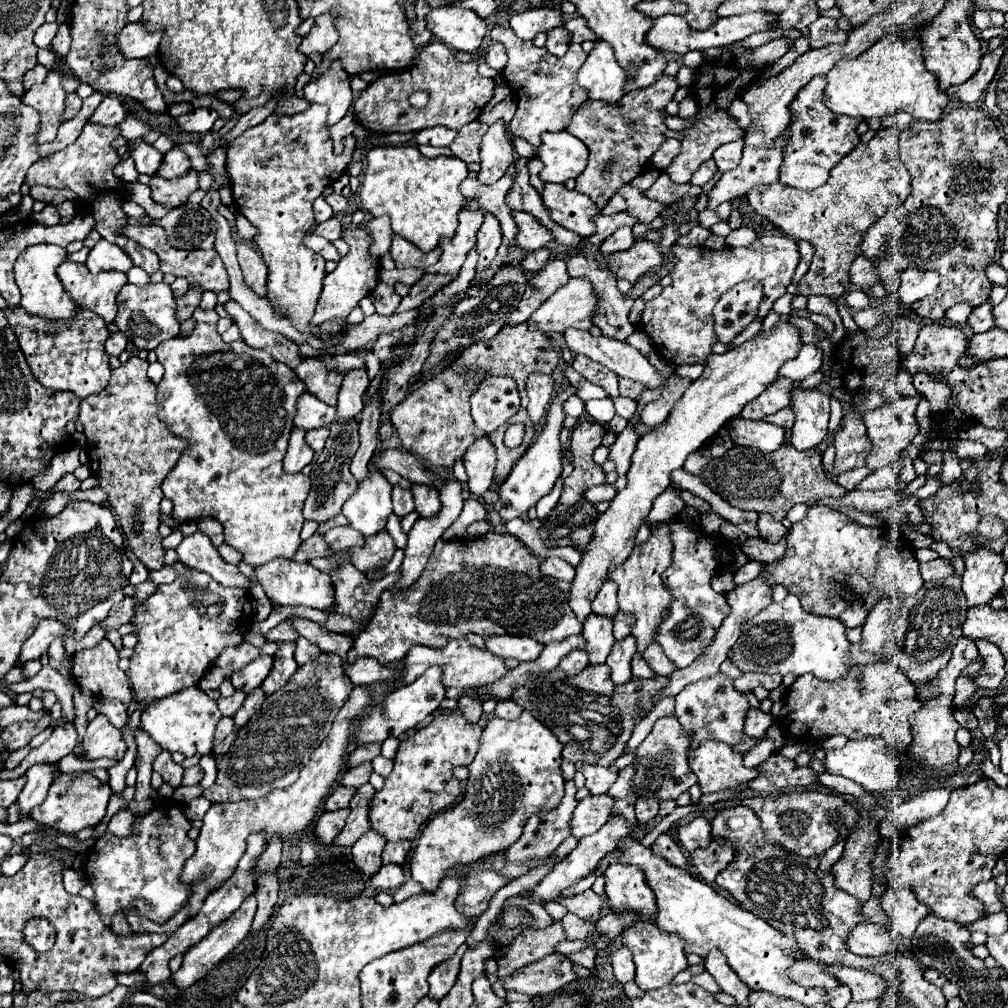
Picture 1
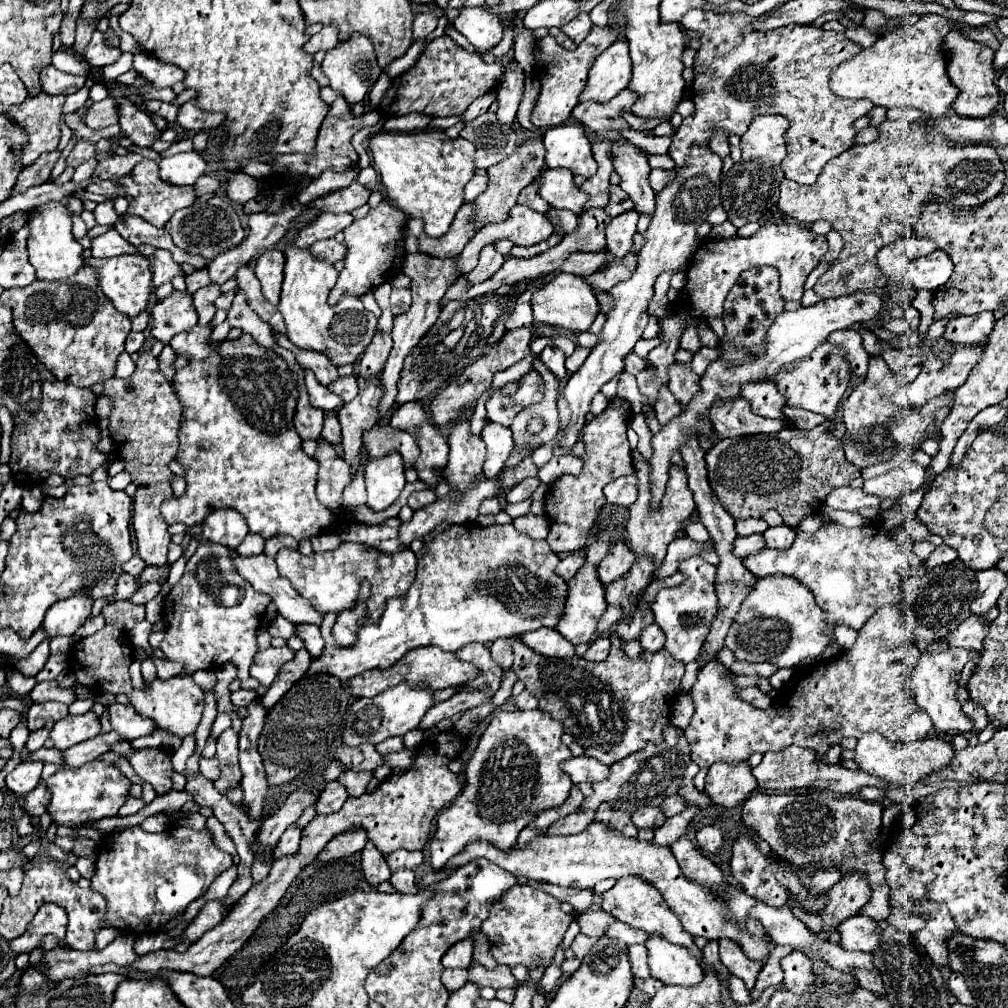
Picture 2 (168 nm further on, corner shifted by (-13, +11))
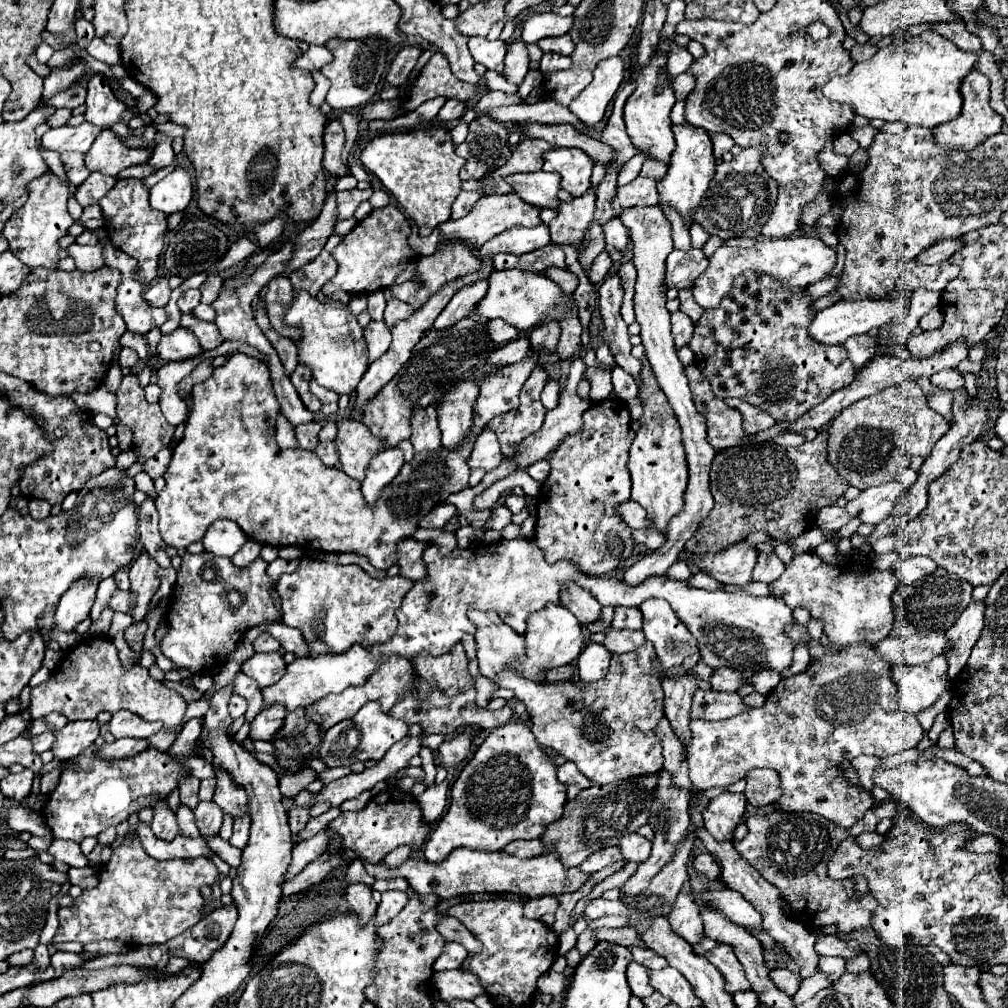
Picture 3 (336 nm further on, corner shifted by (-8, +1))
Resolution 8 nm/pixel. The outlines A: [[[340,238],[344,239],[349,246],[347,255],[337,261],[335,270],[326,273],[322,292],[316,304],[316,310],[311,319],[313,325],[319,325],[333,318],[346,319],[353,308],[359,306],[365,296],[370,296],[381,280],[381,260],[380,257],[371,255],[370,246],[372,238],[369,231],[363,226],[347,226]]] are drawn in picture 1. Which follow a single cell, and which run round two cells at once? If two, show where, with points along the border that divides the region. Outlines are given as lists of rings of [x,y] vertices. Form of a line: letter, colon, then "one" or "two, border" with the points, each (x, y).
A: one

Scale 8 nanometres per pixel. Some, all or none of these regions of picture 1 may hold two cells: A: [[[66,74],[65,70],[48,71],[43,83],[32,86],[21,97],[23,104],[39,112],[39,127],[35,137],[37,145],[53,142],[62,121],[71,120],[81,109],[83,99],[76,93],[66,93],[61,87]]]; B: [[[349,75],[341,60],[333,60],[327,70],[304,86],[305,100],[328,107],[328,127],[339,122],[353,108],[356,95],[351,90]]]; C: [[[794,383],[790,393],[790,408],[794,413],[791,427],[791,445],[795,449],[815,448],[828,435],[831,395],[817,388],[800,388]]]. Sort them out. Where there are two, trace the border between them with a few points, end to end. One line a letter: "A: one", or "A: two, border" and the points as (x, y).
A: two, border (67, 93), (64, 97), (64, 107), (60, 117), (62, 120)
B: one
C: one

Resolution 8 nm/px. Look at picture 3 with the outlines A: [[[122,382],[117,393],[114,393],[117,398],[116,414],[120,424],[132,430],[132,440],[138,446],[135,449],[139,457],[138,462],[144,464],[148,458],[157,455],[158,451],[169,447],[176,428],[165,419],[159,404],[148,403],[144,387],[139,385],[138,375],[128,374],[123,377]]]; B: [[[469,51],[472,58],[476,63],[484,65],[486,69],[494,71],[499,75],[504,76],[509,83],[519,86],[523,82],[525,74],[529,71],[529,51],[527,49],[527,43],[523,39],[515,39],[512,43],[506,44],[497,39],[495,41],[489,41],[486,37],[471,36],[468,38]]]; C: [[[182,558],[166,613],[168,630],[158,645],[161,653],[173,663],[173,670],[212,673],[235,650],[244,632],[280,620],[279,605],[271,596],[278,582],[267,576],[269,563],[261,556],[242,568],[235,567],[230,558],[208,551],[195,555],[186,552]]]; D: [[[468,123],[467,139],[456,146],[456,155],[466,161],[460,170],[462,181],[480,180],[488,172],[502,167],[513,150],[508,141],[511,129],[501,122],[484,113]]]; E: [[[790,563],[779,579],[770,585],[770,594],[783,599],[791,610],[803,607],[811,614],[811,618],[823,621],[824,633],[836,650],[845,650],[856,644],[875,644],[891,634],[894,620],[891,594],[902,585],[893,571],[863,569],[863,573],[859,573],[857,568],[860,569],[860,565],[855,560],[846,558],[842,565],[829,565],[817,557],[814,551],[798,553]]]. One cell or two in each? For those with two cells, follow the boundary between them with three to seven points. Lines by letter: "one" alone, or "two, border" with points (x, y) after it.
A: one
B: two, border (507, 46), (503, 59), (504, 75)
C: one
D: one
E: one

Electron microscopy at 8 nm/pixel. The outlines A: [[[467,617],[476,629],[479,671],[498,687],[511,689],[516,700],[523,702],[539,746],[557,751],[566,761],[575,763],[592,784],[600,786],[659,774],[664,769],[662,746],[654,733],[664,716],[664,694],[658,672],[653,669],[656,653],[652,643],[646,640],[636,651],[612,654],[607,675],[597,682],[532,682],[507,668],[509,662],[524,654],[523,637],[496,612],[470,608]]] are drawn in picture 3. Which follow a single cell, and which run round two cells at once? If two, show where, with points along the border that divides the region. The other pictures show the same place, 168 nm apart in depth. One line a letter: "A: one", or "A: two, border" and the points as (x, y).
A: one

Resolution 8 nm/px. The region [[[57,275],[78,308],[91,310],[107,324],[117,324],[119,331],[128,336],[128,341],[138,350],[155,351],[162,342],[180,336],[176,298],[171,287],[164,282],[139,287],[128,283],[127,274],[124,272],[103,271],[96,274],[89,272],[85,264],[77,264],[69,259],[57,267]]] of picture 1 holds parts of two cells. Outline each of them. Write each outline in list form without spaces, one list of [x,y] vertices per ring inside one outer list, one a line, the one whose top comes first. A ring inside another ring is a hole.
[[[66,259],[57,267],[57,275],[78,308],[91,310],[107,324],[114,322],[118,314],[117,296],[128,283],[126,273],[103,271],[96,274],[89,272],[85,264]]]
[[[164,282],[146,284],[142,287],[127,283],[117,296],[118,314],[114,324],[119,331],[128,336],[138,350],[154,350],[164,341],[180,336],[180,321],[176,316],[176,298],[171,287]]]

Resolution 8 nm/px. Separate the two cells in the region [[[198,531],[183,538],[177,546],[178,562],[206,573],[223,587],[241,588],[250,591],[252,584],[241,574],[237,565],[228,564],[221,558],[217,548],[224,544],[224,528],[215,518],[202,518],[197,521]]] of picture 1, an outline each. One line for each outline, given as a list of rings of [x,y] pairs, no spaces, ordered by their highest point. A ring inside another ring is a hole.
[[[202,518],[197,521],[198,532],[206,534],[211,539],[212,546],[218,548],[224,544],[224,528],[215,518]]]
[[[195,532],[183,538],[181,544],[175,548],[178,562],[206,573],[223,587],[241,588],[250,591],[252,584],[247,576],[241,574],[237,565],[228,564],[221,558],[219,551],[212,546],[211,539],[202,532]]]

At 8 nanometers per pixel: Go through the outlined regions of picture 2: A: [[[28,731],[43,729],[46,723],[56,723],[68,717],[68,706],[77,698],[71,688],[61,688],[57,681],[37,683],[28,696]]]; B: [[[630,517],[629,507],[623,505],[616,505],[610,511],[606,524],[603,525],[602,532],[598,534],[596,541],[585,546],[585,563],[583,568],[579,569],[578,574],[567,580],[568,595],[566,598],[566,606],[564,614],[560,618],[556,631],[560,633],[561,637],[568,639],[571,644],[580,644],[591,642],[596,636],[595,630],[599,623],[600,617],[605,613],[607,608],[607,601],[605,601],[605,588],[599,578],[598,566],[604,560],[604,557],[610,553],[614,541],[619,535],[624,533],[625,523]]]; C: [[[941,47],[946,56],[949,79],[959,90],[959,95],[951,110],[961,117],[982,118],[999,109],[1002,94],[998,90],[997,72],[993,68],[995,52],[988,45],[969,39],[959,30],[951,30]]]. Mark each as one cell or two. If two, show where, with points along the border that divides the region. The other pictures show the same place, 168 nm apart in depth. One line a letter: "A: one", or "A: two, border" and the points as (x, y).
A: two, border (30, 703), (57, 700), (68, 705)
B: one
C: one

